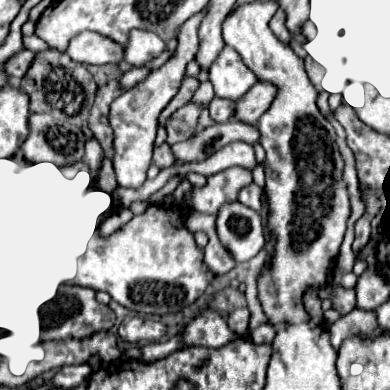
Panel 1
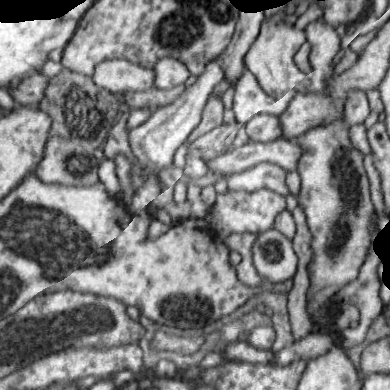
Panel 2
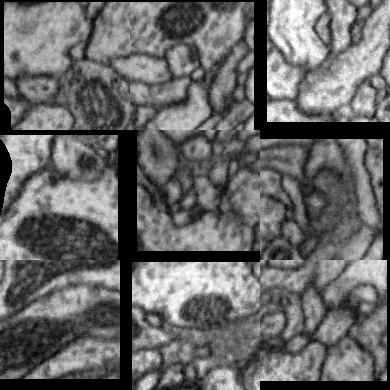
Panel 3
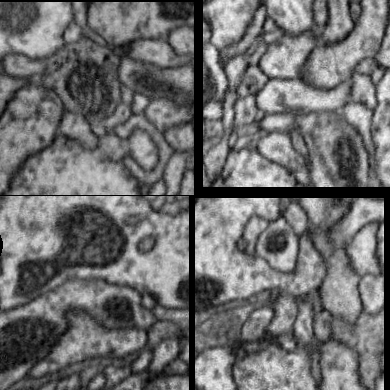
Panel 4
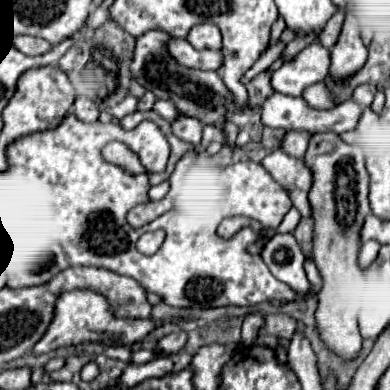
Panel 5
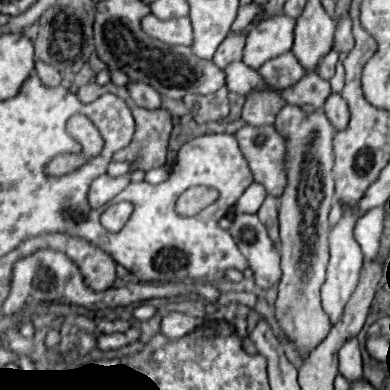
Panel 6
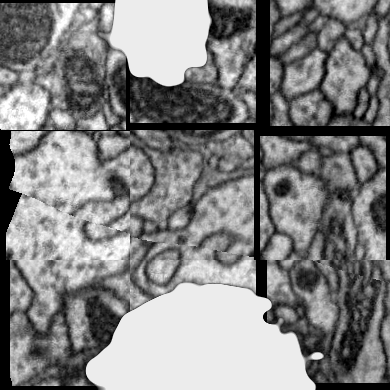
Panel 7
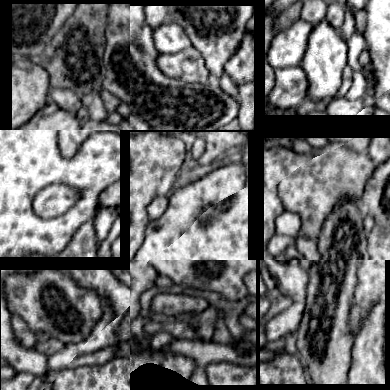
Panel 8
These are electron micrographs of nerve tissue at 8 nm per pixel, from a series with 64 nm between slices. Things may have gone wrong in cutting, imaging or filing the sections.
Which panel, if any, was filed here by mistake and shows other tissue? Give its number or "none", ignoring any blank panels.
none

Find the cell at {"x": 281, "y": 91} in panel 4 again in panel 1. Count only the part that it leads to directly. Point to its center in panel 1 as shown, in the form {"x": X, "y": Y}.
{"x": 222, "y": 110}

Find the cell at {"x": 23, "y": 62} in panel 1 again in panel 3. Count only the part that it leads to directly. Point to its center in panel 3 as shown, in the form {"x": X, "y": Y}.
{"x": 38, "y": 91}

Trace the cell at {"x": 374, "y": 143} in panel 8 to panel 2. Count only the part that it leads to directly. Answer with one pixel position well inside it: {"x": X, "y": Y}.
{"x": 357, "y": 110}

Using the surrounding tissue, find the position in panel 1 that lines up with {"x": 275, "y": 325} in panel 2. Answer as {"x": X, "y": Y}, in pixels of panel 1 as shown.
{"x": 246, "y": 305}

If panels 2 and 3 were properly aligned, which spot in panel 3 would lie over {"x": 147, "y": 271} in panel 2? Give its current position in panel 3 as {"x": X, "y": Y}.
{"x": 163, "y": 278}

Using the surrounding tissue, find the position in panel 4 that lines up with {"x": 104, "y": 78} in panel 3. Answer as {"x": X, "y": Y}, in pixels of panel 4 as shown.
{"x": 94, "y": 63}

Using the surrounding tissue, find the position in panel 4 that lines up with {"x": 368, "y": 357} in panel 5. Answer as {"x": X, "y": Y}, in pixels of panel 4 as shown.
{"x": 371, "y": 341}

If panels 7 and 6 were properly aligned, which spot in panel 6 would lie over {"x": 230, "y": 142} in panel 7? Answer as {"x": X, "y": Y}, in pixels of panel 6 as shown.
{"x": 211, "y": 100}

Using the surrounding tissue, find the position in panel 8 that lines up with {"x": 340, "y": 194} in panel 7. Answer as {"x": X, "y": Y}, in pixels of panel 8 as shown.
{"x": 351, "y": 168}

